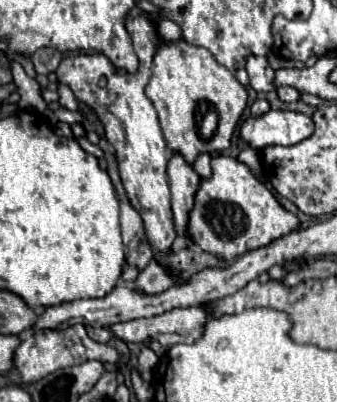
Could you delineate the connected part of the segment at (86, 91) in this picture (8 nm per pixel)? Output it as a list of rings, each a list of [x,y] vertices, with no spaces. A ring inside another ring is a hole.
[[[147,17],[127,19],[125,27],[133,39],[133,47],[139,57],[139,69],[135,73],[119,73],[117,67],[105,55],[65,57],[55,73],[57,73],[57,79],[69,85],[75,97],[87,103],[89,107],[93,107],[93,111],[101,119],[105,127],[105,137],[115,147],[123,187],[127,191],[131,205],[139,211],[145,223],[145,233],[149,237],[149,243],[153,245],[153,249],[169,251],[177,235],[173,227],[173,213],[169,203],[169,197],[171,197],[169,181],[167,181],[169,147],[163,139],[157,111],[145,95],[145,85],[149,83],[149,77],[151,77],[153,55],[161,39]]]

